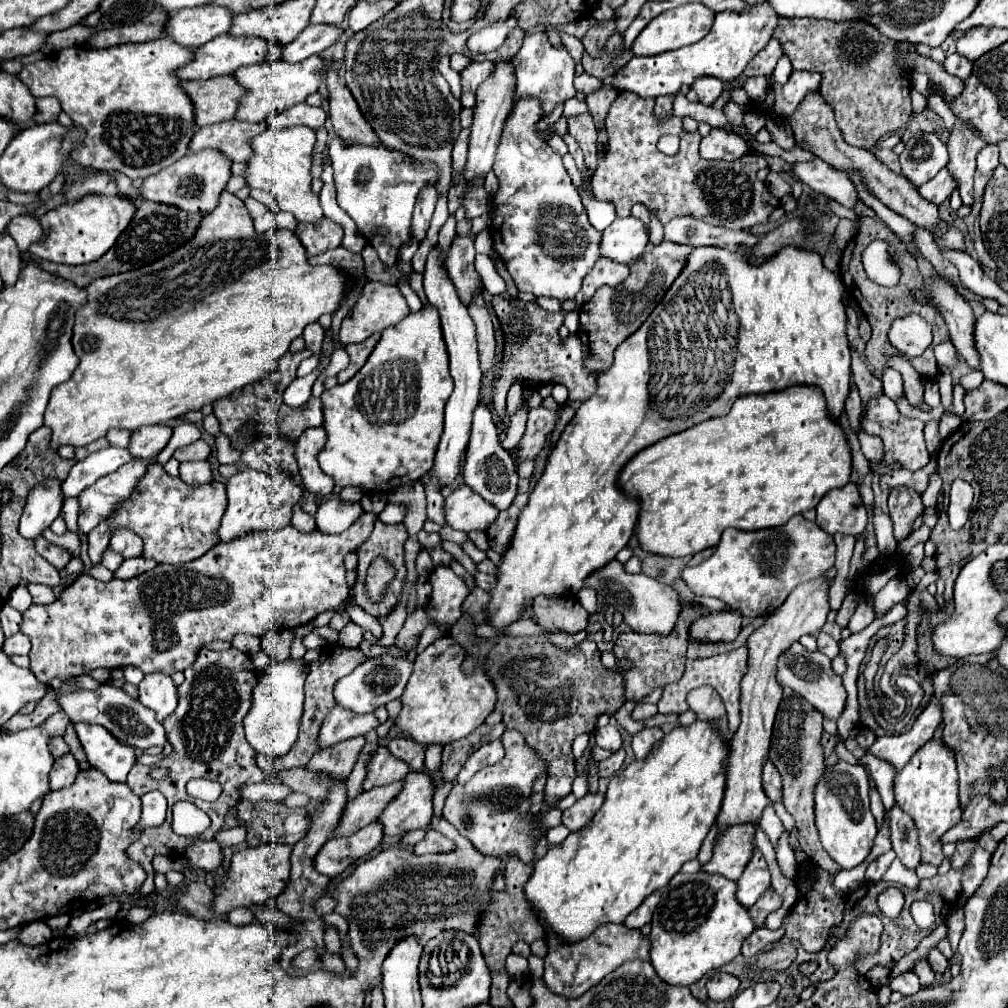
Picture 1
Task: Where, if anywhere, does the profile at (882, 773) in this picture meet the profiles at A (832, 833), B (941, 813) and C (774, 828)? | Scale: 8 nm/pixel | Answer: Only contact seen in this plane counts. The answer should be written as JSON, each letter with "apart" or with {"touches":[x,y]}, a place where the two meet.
{"A":{"touches":[865,768]},"B":{"touches":[893,788]},"C":"apart"}

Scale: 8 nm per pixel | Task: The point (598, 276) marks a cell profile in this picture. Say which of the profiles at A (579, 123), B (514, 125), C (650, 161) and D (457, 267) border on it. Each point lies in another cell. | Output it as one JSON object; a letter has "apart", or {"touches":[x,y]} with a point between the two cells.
{"A":"apart","B":{"touches":[585,277]},"C":"apart","D":"apart"}

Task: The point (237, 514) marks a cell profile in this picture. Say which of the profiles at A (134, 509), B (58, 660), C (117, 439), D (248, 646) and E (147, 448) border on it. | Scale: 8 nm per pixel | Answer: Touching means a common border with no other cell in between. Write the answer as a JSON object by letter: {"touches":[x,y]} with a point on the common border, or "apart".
{"A":{"touches":[223,513]},"B":{"touches":[254,530]},"C":"apart","D":"apart","E":"apart"}

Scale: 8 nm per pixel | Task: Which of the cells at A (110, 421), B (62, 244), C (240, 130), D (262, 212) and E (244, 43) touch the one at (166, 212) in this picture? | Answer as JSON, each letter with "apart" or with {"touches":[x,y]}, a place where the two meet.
{"A":{"touches":[154,261]},"B":{"touches":[102,253]},"C":"apart","D":"apart","E":"apart"}

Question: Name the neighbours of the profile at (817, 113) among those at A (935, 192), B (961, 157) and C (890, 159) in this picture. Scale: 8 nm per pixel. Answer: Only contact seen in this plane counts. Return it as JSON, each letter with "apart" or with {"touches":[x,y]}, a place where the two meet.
{"A":{"touches":[925,198]},"B":"apart","C":{"touches":[886,166]}}

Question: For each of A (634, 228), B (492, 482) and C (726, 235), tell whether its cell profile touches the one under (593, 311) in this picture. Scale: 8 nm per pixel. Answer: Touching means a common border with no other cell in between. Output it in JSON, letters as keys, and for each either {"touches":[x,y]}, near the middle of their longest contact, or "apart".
{"A":{"touches":[640,255]},"B":"apart","C":{"touches":[678,243]}}

